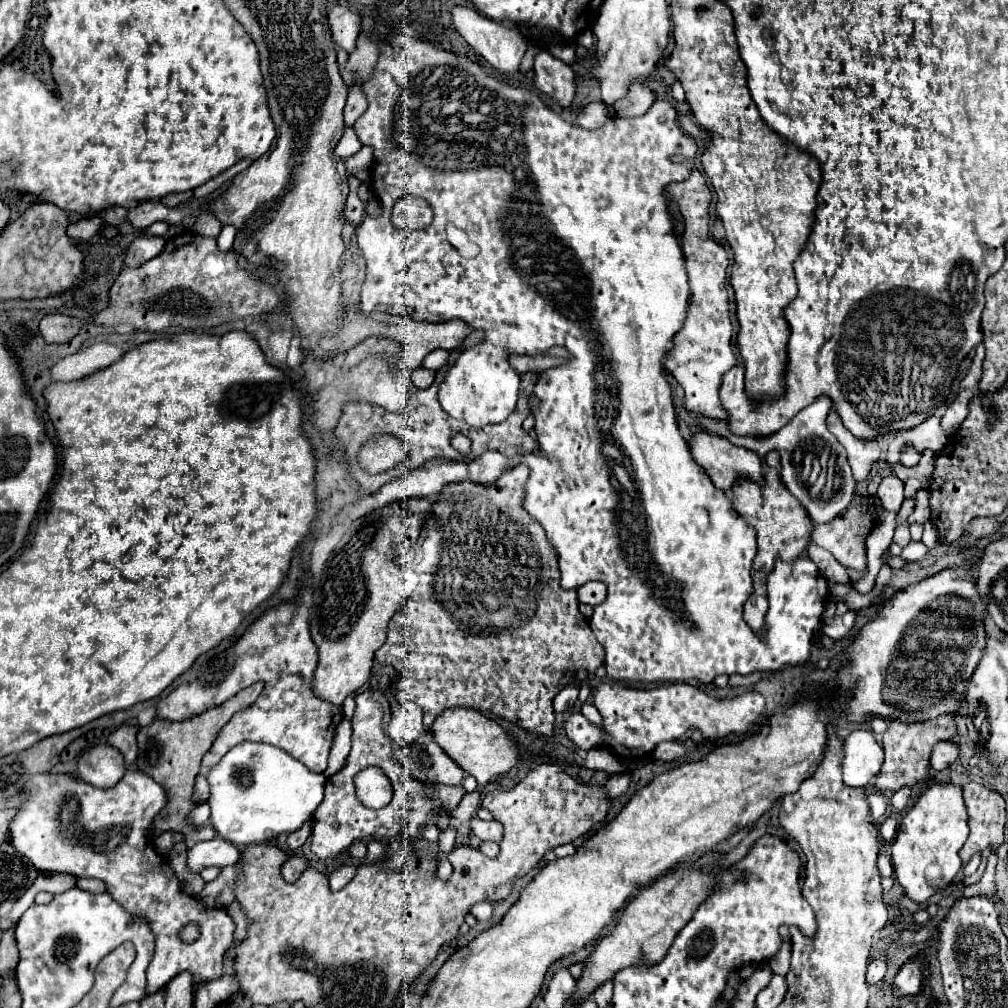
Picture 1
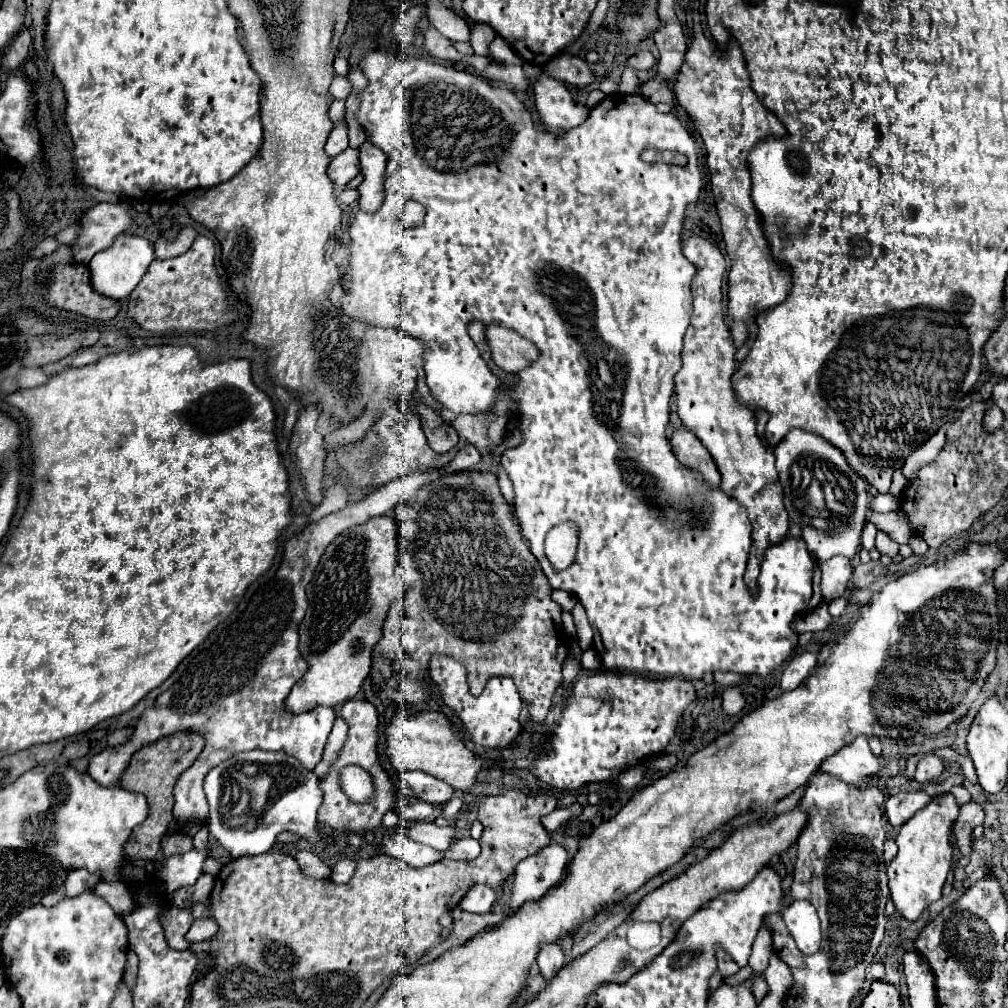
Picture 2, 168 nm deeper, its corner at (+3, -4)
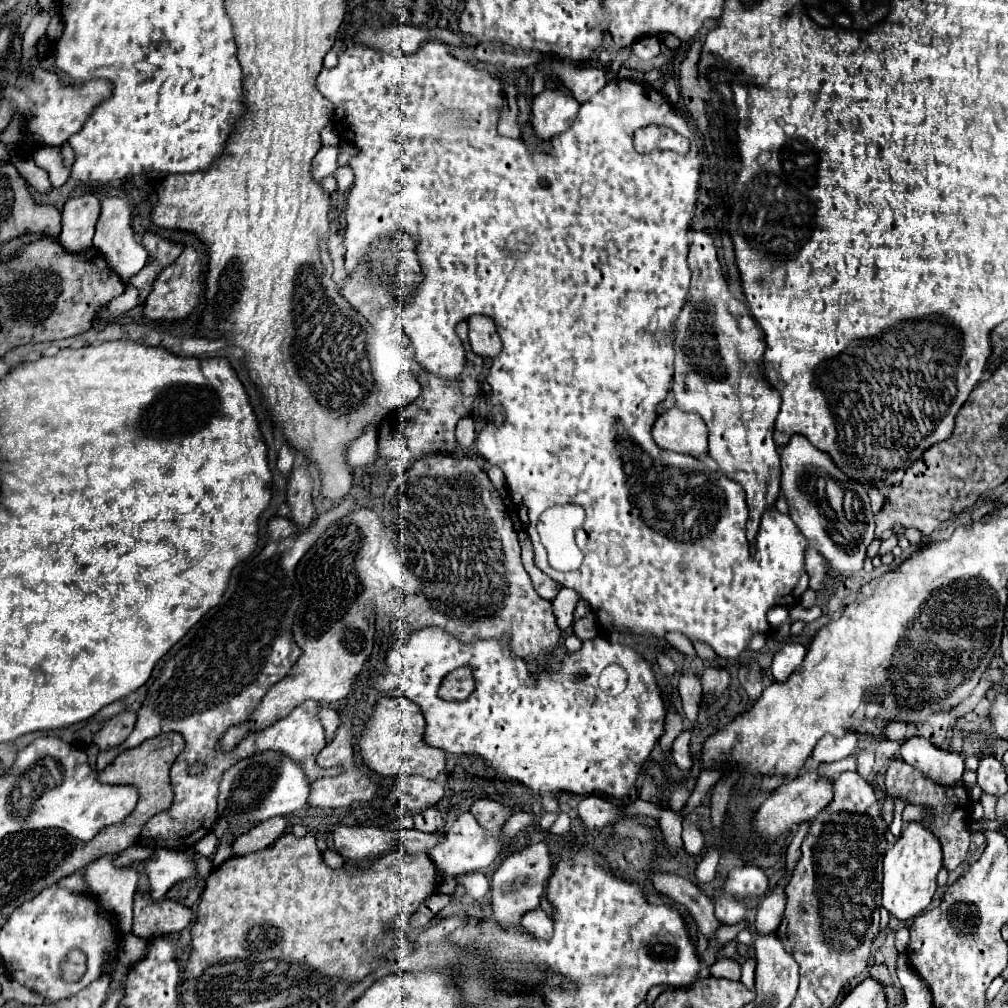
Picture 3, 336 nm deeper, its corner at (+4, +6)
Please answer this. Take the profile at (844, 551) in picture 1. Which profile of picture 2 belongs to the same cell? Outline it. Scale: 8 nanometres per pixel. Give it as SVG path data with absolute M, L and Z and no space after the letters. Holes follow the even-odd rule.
M835 556L835 558L829 558L827 562L823 562L819 568L821 568L823 598L829 600L829 598L843 596L847 592L847 582L853 574L851 560L847 560L845 556Z

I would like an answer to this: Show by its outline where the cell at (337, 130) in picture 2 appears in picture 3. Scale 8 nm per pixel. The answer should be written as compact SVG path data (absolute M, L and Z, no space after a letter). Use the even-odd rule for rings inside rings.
M322 146L318 150L318 154L312 160L312 174L316 178L316 182L322 182L322 178L330 176L338 164L336 164L336 156L338 156L338 148L336 146Z

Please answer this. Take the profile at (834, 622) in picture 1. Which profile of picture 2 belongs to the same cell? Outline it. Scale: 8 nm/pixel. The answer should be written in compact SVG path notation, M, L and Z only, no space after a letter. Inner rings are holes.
M823 602L819 608L803 614L795 620L795 632L825 632L831 626L831 614L827 610L827 602Z

